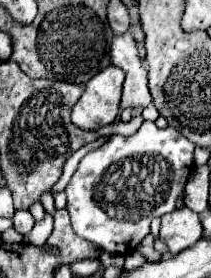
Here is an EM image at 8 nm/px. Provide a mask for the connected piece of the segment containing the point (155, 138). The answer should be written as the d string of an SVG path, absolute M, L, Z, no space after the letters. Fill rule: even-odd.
M143 121L137 133L129 137L113 135L103 147L87 153L81 159L69 185L65 187L67 211L71 215L71 225L75 233L95 243L103 251L113 251L121 255L135 251L137 245L151 233L151 219L177 209L177 199L185 191L187 179L193 169L193 149L195 145L185 139L177 129L159 129L153 121Z

